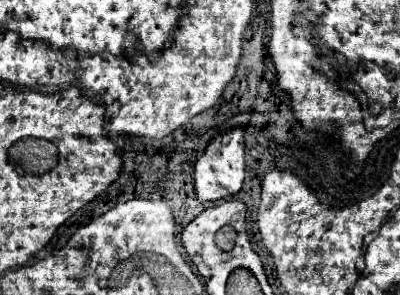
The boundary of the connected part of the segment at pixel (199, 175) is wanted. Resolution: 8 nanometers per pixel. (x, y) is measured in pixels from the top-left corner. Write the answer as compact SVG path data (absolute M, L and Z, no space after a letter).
M234 128L224 134L218 134L196 162L196 172L194 172L196 198L202 204L206 204L206 202L216 202L216 200L238 194L242 188L242 182L244 182L244 168L246 168L246 164L244 164L244 130Z

